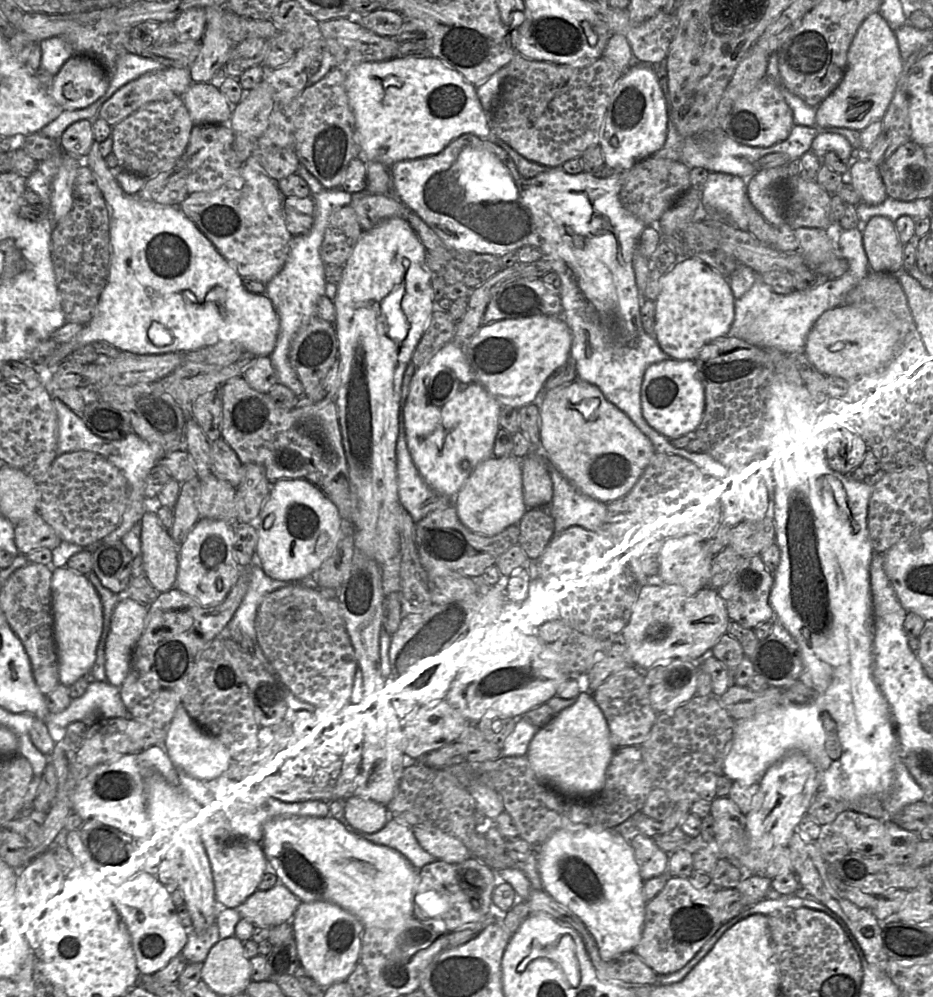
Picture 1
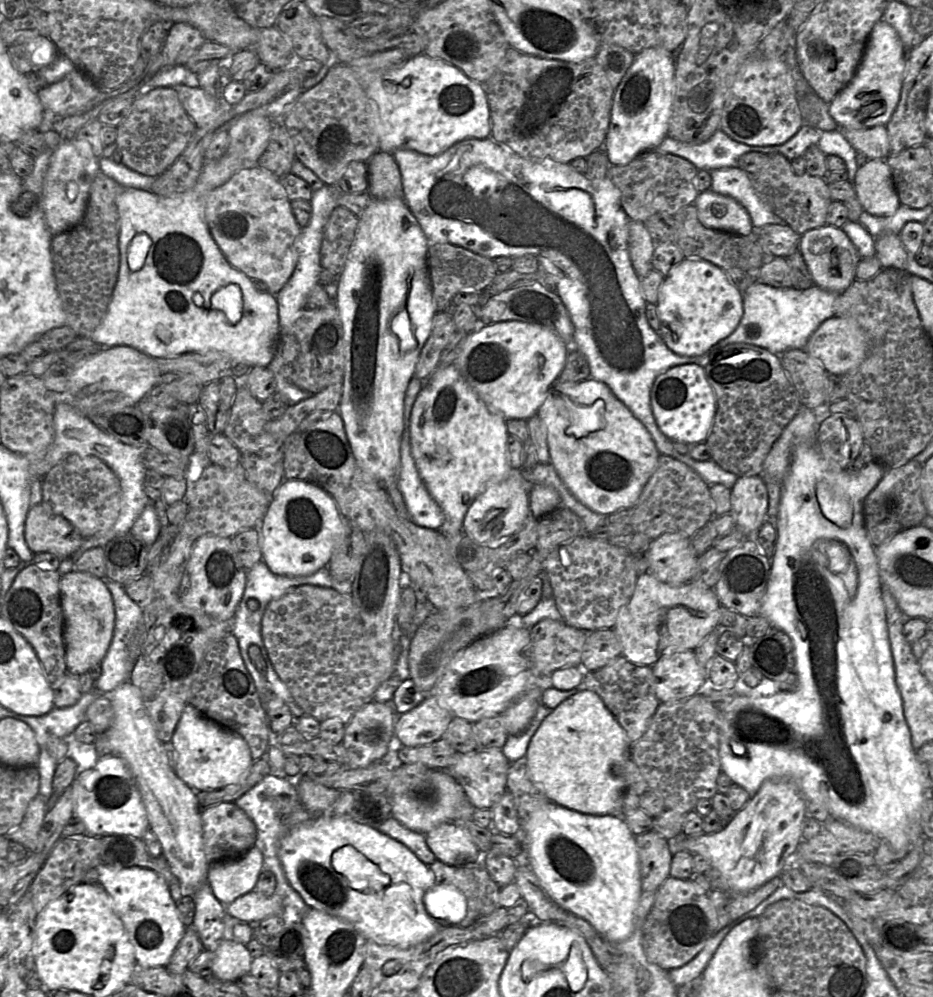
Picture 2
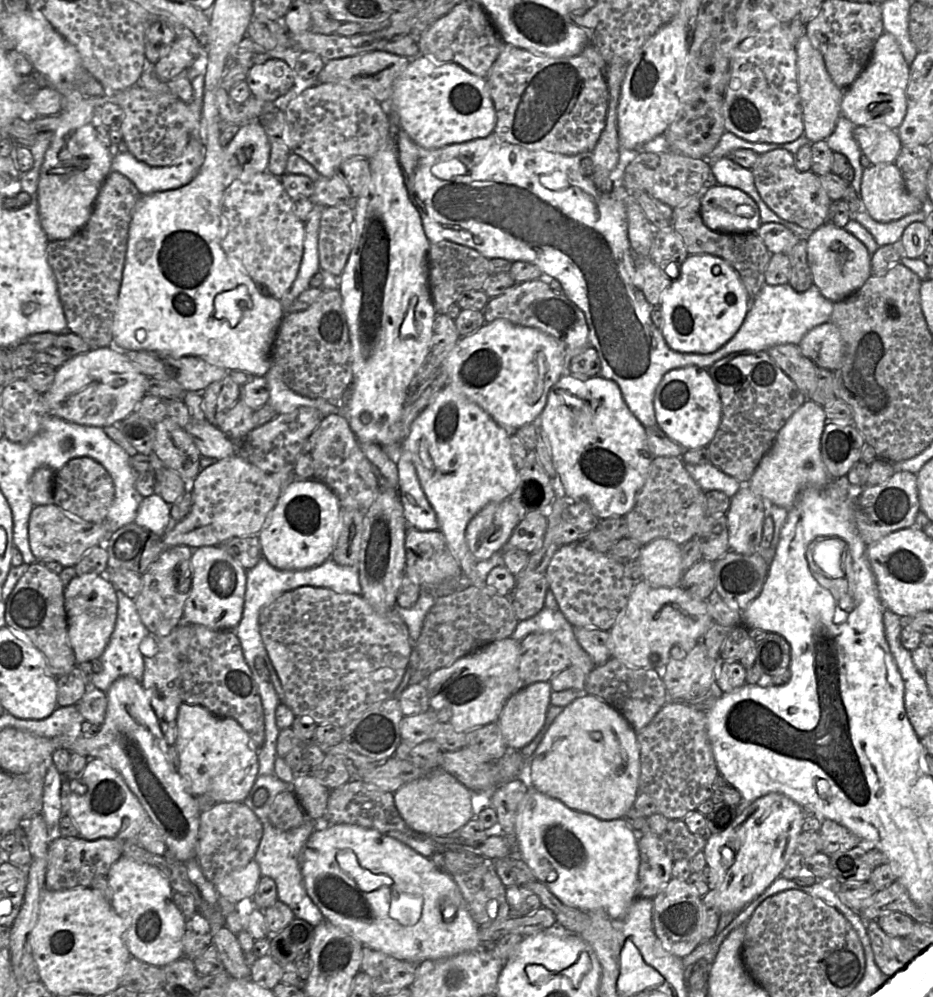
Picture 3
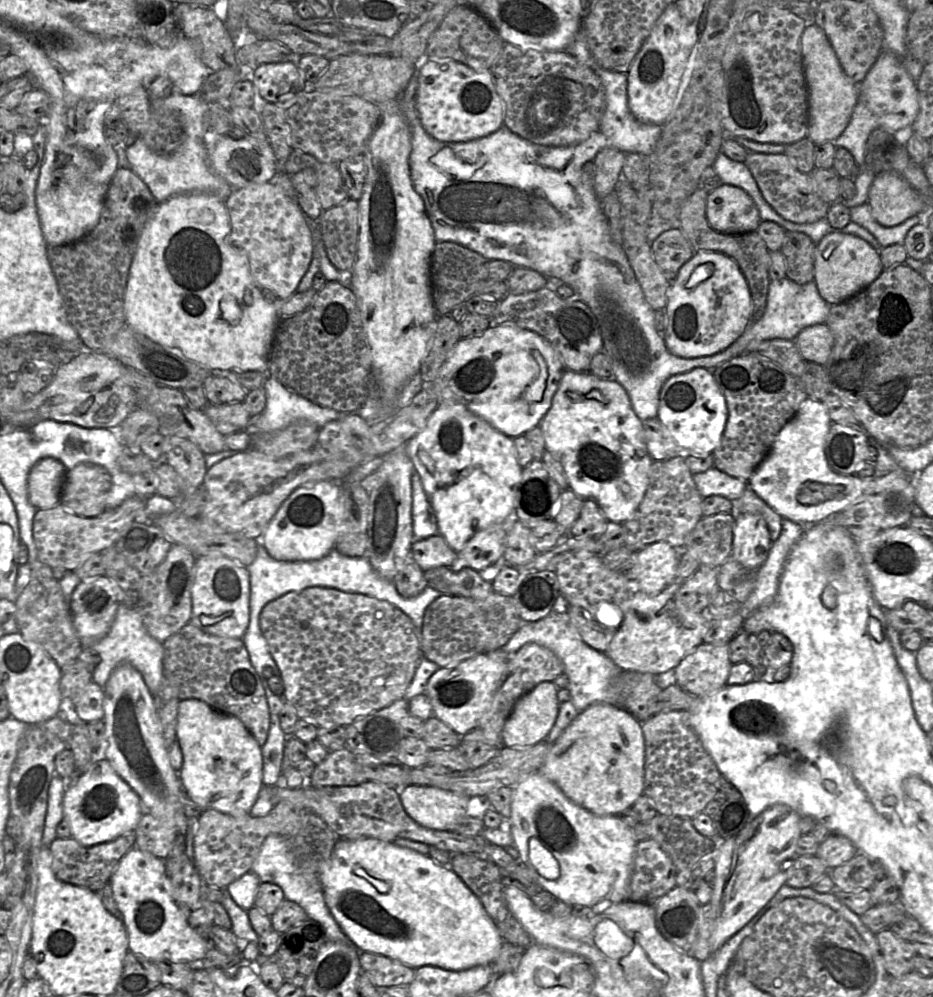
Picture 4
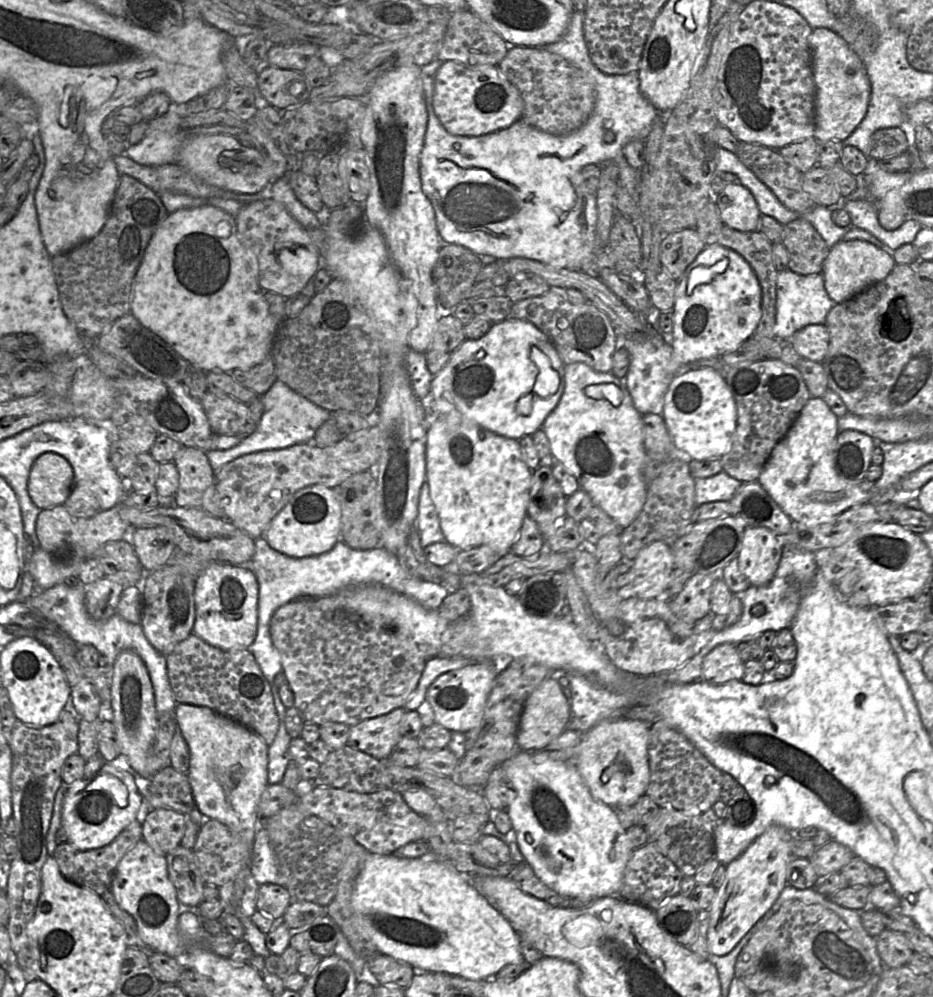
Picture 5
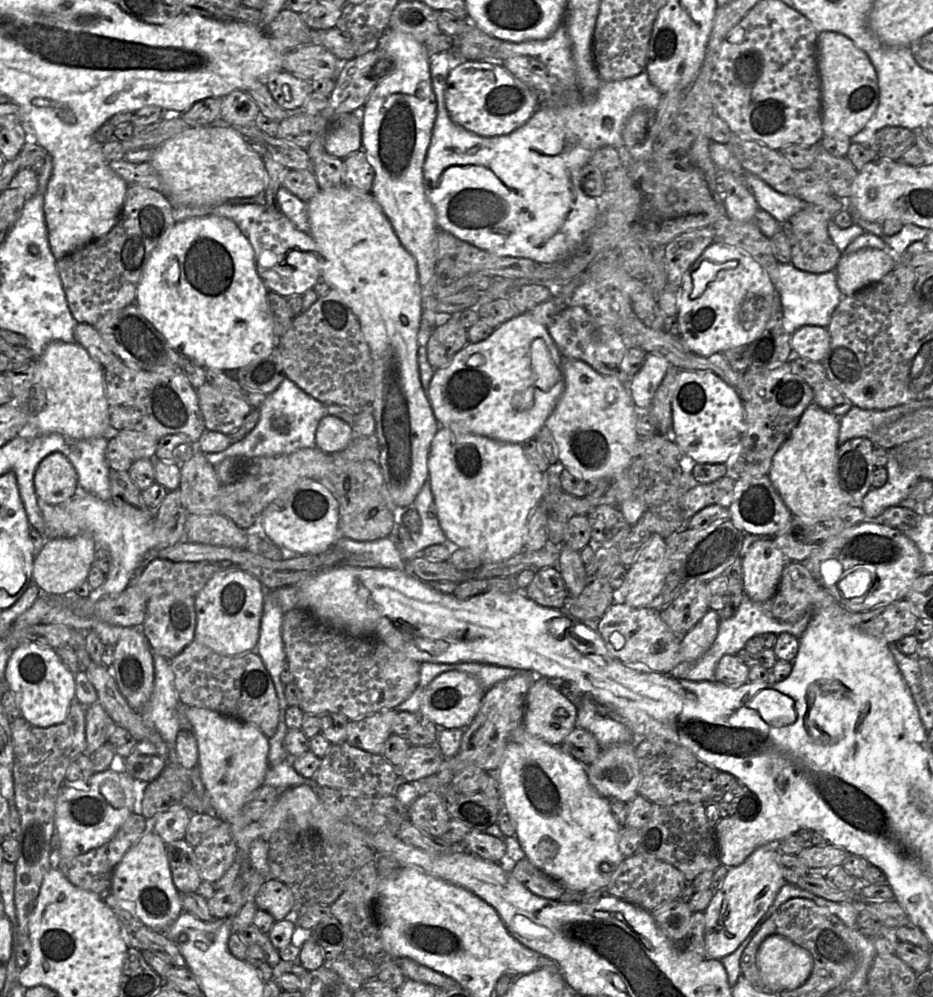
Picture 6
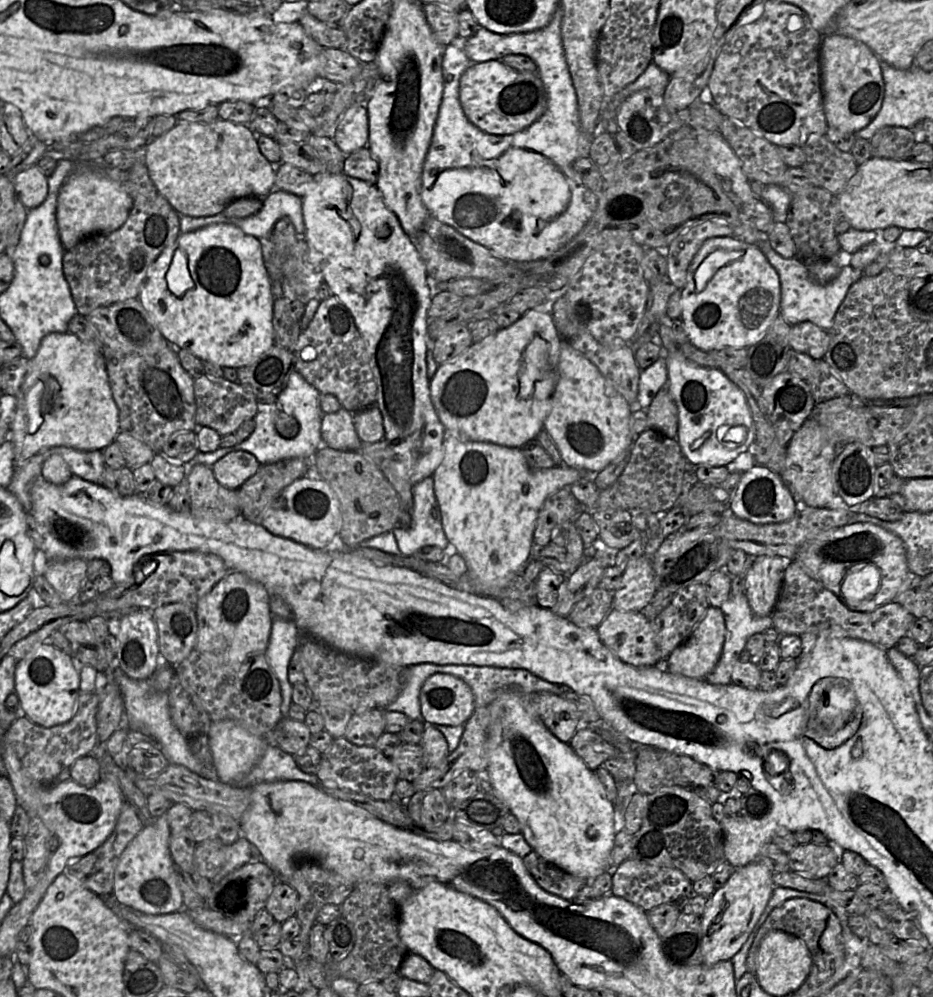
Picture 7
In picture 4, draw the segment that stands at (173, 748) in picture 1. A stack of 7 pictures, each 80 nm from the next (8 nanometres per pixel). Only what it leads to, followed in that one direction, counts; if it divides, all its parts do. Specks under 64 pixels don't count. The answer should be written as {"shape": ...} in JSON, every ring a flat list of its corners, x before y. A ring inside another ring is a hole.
{"shape":[[180,700,177,741,184,759,179,777,191,799,204,809,234,816,250,814,264,785,263,758,261,746,245,725,200,700]]}

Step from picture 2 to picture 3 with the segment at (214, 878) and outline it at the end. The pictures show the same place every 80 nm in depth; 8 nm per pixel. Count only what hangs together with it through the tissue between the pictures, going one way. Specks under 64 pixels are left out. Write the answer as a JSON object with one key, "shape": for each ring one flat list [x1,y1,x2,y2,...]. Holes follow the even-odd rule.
{"shape":[[253,859,244,868,226,875,215,885,215,889,220,896,237,904,243,899,253,898,260,879,260,867]]}

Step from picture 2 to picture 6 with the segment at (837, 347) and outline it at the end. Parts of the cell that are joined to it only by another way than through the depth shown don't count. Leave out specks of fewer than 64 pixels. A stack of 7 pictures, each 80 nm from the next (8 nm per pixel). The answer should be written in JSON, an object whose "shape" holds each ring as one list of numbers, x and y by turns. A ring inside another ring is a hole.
{"shape":[[804,325,791,336,795,356,822,363,829,352,830,341,828,328,816,325]]}

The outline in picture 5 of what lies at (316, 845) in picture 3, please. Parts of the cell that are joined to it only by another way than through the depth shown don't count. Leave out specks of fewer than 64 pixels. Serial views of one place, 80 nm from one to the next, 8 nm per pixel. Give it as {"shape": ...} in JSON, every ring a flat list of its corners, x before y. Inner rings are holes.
{"shape":[[370,853,364,861,360,873,354,880,351,895,351,907,354,915,358,918,359,930,363,936,365,933,375,945,378,953,393,957,401,962,409,964,415,971,429,971,446,973,453,976,460,976,469,980,482,981,495,975,503,967,515,964,520,965,525,962,521,952,521,939,514,931,507,919,481,895,470,883,468,873,459,872,454,866,447,862,425,855,420,858,403,858,393,854]]}

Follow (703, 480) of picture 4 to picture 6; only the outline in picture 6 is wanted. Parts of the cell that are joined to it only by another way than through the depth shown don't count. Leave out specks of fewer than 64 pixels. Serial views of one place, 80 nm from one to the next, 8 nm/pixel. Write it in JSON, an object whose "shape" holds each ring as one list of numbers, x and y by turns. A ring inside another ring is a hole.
{"shape":[[727,474,721,479,709,483,698,483,680,498,680,510,685,521,689,521,706,506,720,504,729,509,736,478]]}

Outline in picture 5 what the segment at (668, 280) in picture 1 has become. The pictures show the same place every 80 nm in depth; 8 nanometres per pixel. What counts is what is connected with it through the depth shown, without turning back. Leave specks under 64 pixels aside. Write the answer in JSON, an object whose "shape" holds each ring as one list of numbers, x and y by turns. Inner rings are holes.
{"shape":[[706,245,676,283,670,343,674,361,696,364,701,360,720,359,725,353,736,350,755,334,762,315,761,300,761,286,750,264,739,253,725,246]]}

